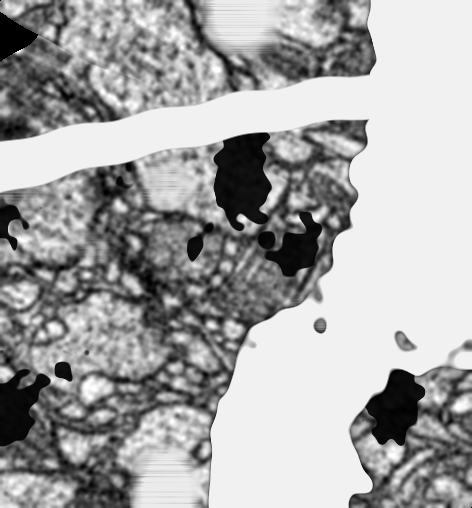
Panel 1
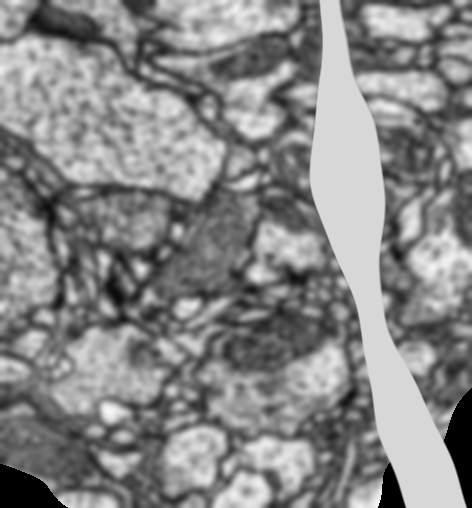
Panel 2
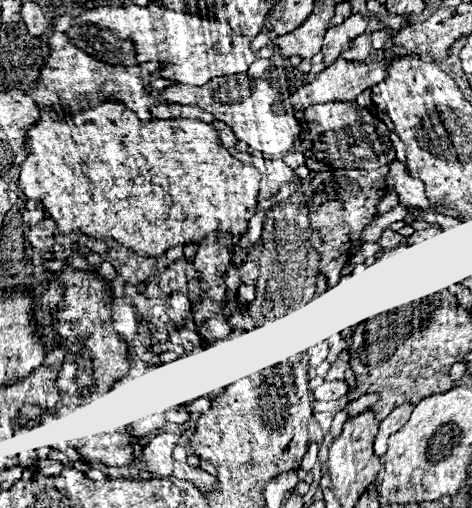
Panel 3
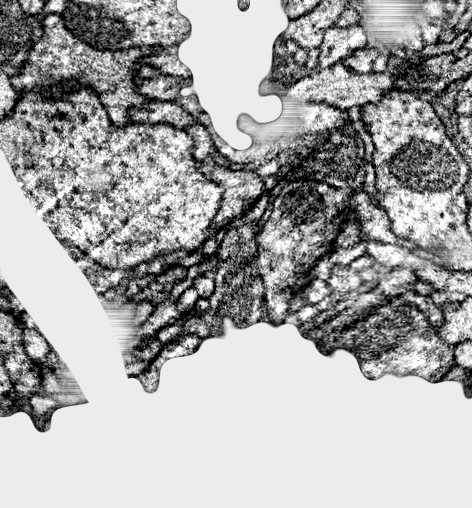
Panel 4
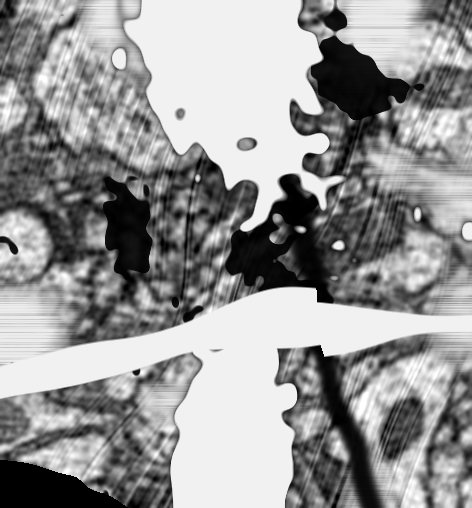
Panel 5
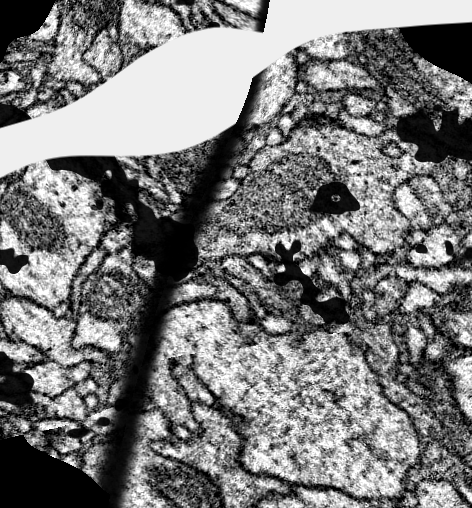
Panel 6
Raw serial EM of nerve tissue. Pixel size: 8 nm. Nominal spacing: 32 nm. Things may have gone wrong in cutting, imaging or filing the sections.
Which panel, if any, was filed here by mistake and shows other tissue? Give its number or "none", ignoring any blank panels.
none

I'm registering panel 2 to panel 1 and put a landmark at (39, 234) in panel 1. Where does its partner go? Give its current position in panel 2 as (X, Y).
(20, 276)

